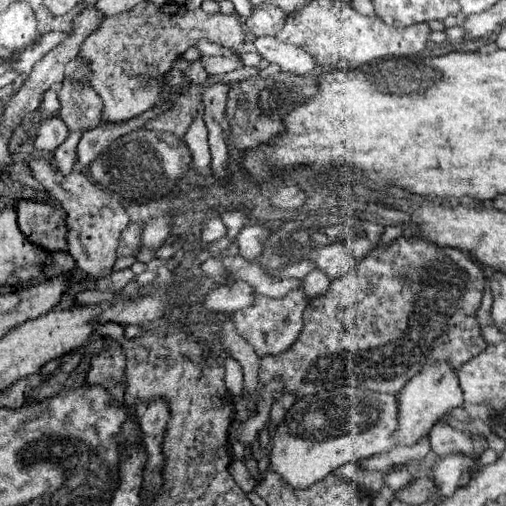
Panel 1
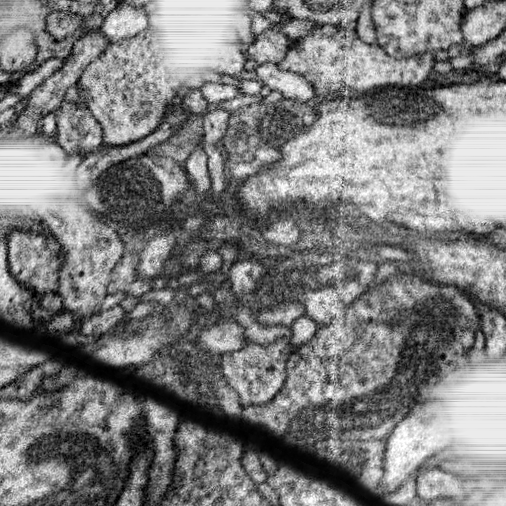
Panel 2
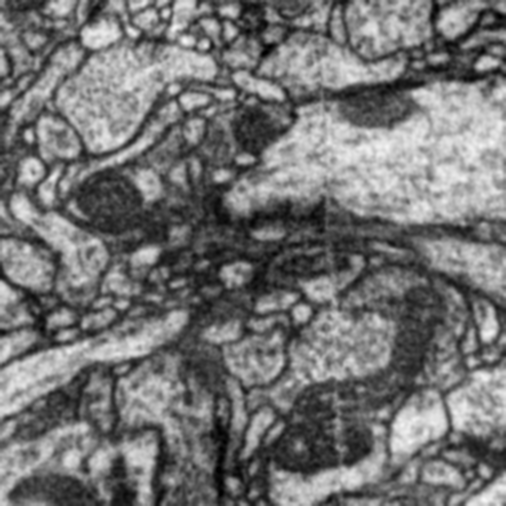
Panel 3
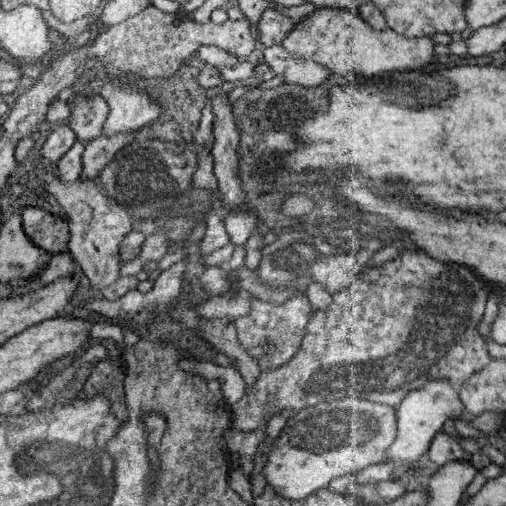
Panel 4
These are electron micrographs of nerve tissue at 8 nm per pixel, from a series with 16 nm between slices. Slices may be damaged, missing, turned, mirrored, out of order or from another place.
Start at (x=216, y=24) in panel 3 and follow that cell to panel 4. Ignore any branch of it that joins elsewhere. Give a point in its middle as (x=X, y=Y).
(x=252, y=7)

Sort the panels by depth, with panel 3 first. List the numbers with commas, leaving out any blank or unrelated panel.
3, 2, 1, 4

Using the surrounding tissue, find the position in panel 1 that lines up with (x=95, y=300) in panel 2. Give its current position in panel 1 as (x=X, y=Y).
(x=105, y=261)

